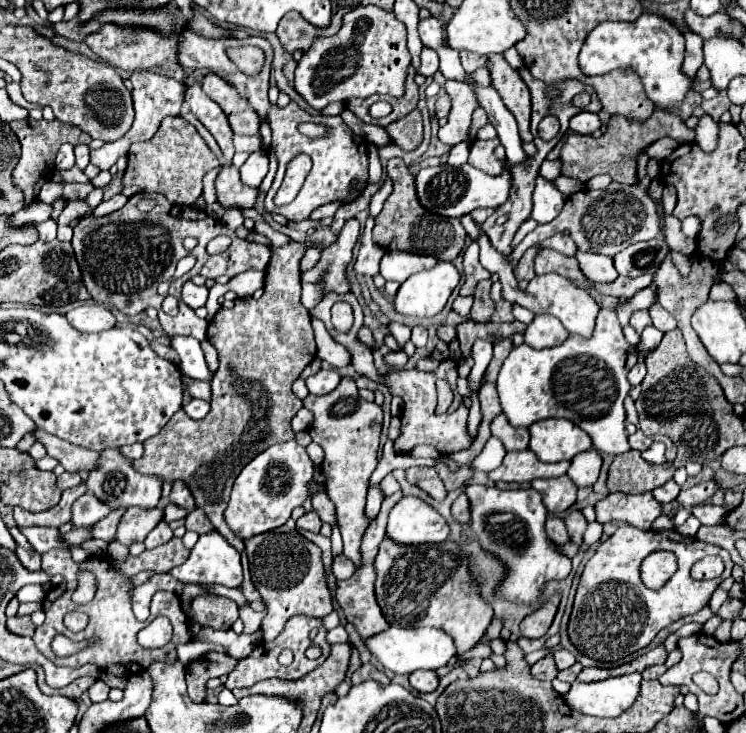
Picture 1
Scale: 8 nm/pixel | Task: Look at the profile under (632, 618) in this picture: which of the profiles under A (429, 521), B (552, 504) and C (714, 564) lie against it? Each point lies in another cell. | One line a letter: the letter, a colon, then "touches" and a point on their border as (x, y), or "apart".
A: apart
B: apart
C: touches (709, 578)

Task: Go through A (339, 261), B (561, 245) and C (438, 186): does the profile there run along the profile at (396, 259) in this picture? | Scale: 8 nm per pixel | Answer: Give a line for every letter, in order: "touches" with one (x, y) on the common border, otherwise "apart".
A: apart
B: apart
C: apart

